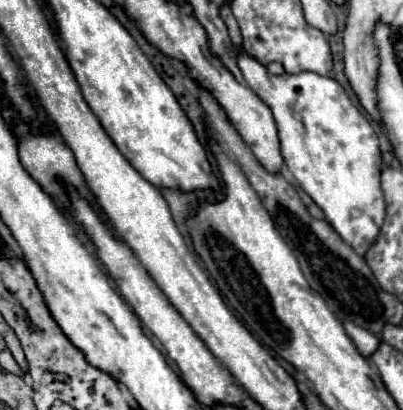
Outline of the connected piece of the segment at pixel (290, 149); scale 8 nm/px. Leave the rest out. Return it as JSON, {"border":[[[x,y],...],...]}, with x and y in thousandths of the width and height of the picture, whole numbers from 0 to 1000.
{"border":[[[610,129],[591,134],[591,163],[615,202],[615,212],[670,261],[695,339],[695,368],[710,407],[734,432],[739,451],[774,480],[774,490],[804,515],[809,539],[829,549],[829,563],[859,588],[878,598],[883,617],[903,617],[928,598],[948,539],[953,539],[953,480],[943,461],[943,412],[948,383],[938,359],[938,329],[928,324],[918,295],[873,256],[854,212],[824,188],[749,173],[739,183],[670,183],[650,154],[625,144]]]}

